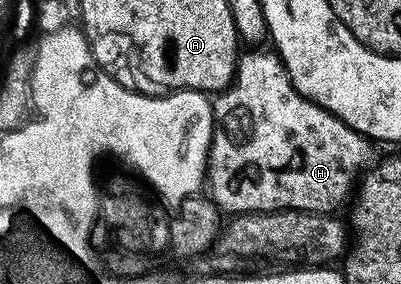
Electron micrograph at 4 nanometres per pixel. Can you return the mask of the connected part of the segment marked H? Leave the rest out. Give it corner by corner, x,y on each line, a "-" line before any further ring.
247,50
240,55
234,80
214,97
215,129
205,177
209,198
223,214
282,212
284,208
334,213
339,210
335,208
348,203
361,173
372,163
372,141
314,100
306,100
287,77
282,60
274,51
259,51
263,50

